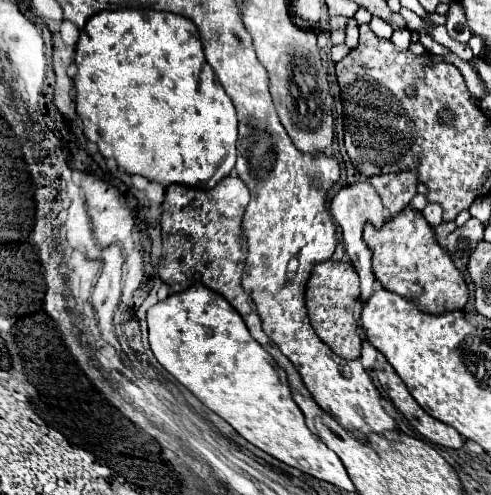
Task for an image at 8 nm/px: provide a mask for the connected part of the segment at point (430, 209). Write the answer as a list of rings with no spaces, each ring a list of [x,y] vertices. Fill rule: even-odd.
[[[430,202],[424,210],[422,210],[424,218],[432,224],[432,226],[438,226],[442,222],[442,206],[436,204],[436,202]]]

